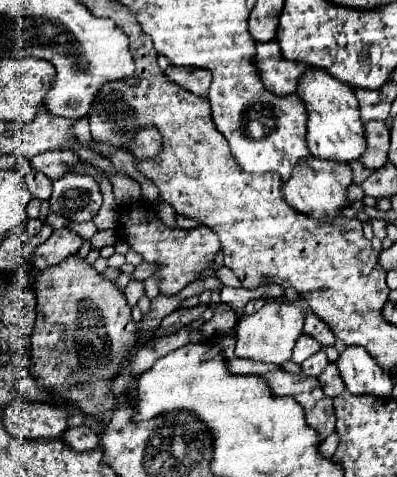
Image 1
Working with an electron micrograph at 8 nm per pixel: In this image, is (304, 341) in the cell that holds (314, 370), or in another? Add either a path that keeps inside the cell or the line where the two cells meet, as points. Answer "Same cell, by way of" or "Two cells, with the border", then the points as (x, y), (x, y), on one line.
Two cells, with the border (301, 365), (309, 356), (313, 356), (313, 354), (322, 350)

